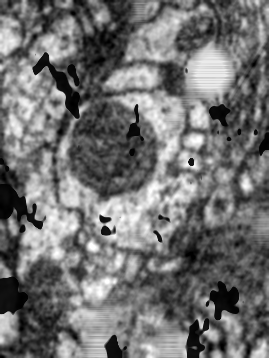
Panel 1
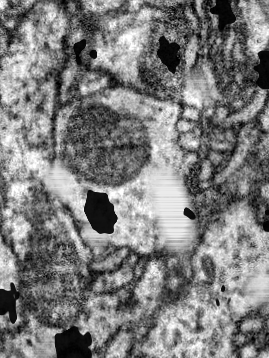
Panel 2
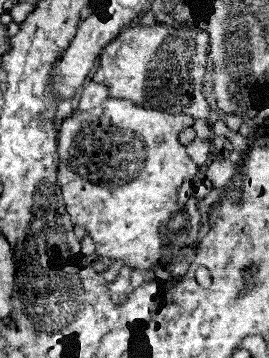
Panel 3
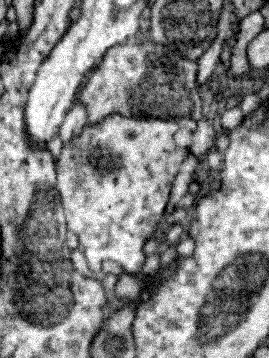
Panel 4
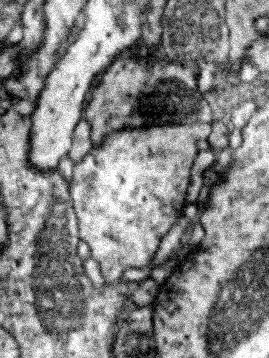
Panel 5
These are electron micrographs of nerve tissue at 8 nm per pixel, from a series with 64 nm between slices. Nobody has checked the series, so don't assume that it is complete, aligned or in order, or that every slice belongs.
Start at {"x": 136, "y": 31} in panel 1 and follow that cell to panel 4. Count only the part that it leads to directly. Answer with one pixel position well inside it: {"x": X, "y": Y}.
{"x": 151, "y": 80}

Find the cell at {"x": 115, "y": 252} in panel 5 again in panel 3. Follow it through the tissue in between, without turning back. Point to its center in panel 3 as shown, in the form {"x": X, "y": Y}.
{"x": 120, "y": 165}

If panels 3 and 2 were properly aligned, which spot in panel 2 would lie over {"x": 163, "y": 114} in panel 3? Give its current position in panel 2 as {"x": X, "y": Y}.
{"x": 157, "y": 104}

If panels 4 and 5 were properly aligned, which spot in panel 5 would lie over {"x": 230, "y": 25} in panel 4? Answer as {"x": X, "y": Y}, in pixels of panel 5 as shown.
{"x": 236, "y": 26}

